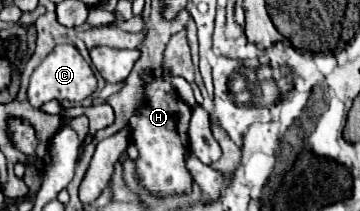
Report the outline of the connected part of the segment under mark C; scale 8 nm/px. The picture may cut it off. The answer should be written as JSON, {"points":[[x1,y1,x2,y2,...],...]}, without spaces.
{"points":[[58,45,32,73,30,85,28,85,28,101,32,107,42,107,44,103,52,99,68,99,68,101,82,101,90,97,96,89,96,77,92,67,82,59,78,49,74,45]]}

